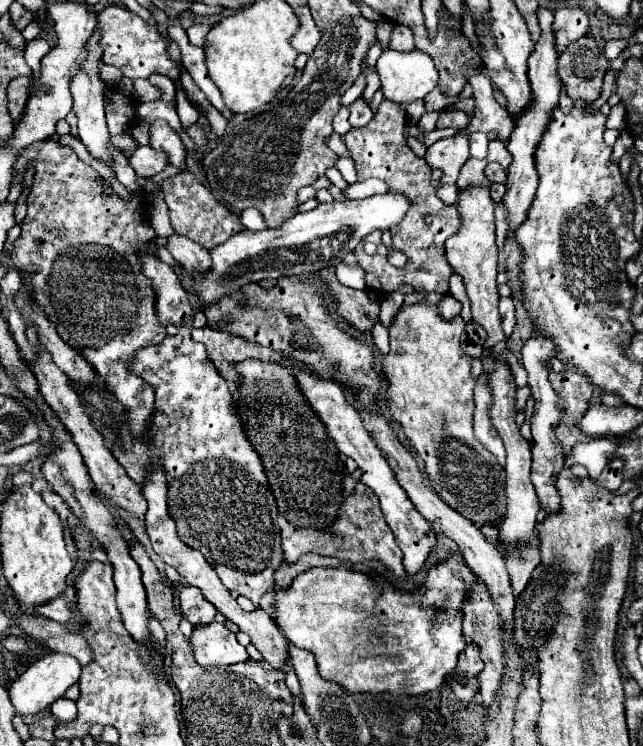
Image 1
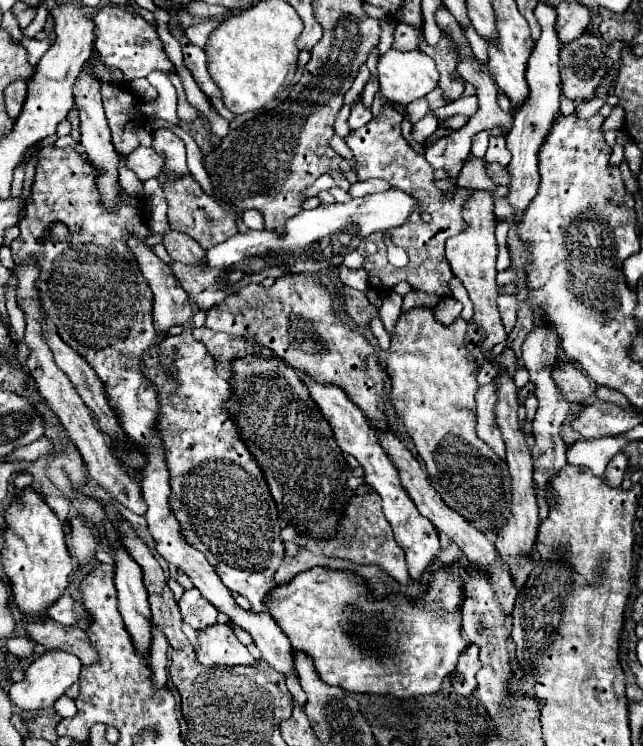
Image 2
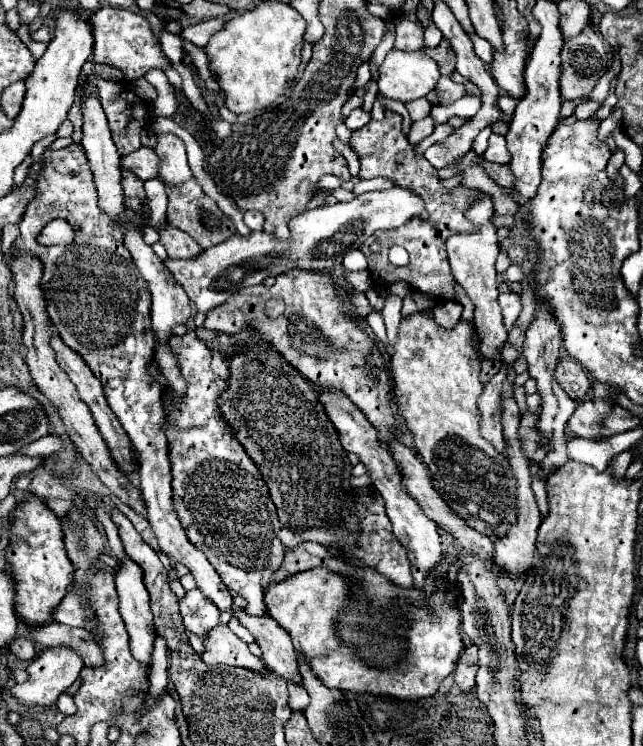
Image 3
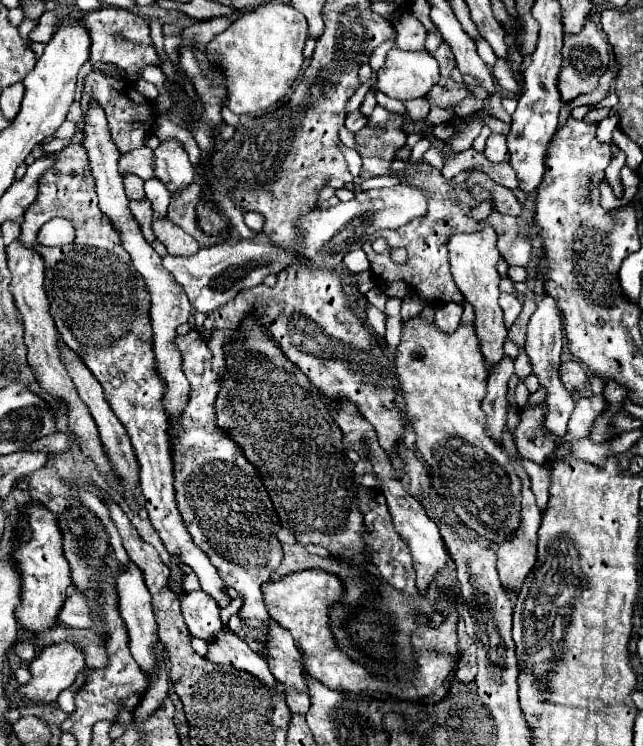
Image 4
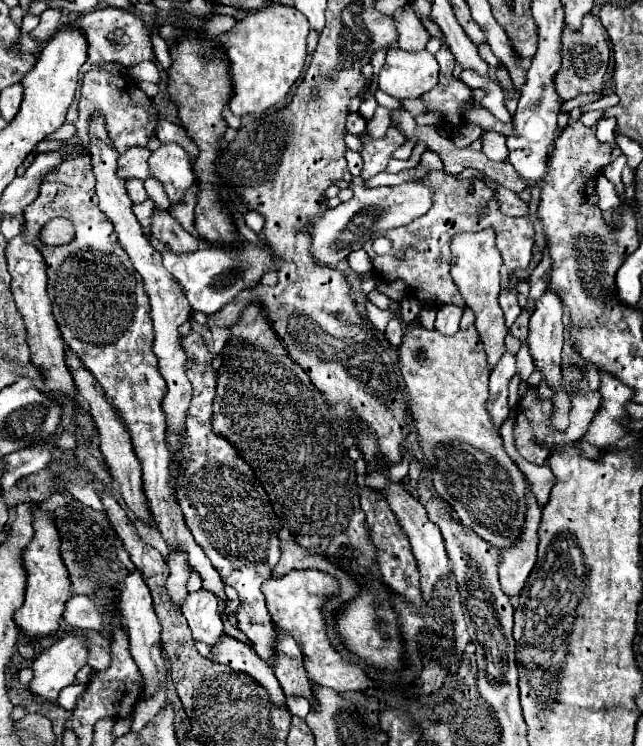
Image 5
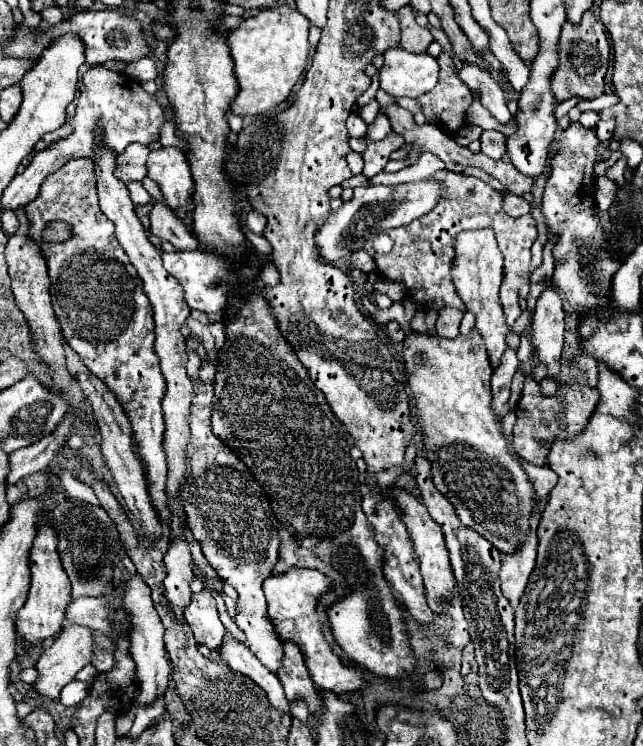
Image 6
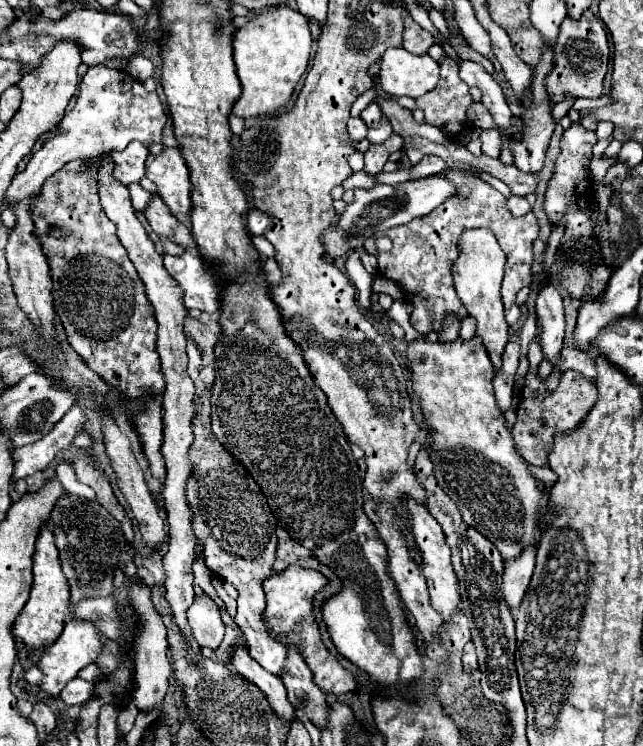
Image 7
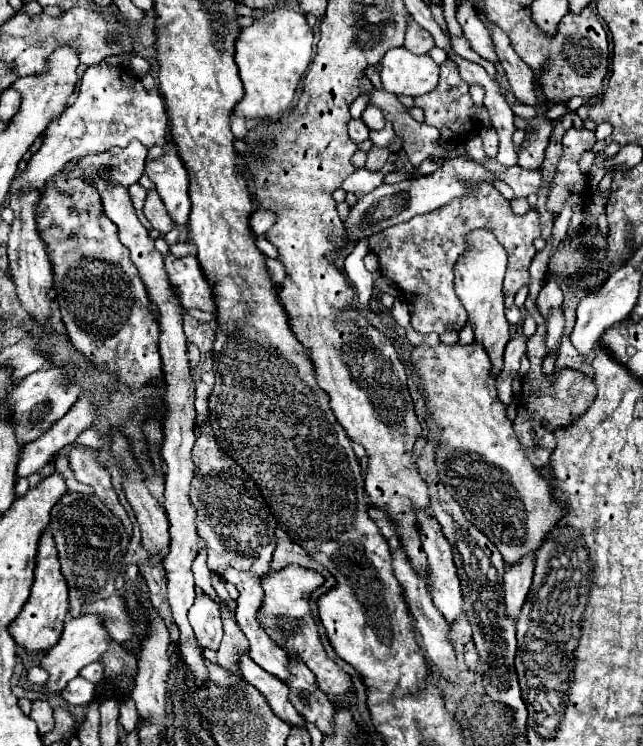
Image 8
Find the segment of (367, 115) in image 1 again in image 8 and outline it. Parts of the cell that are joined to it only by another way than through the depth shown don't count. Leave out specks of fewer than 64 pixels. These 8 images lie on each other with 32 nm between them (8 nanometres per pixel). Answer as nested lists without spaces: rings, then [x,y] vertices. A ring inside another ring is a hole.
[[[350,120],[348,132],[350,132],[350,138],[352,138],[356,144],[362,144],[364,140],[370,138],[370,130],[368,130],[368,126],[364,126],[362,120]]]

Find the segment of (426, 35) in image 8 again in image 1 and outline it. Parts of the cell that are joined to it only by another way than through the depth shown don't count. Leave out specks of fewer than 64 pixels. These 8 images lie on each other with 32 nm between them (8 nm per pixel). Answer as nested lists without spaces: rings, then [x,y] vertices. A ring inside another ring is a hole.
[[[396,24],[392,30],[392,40],[390,40],[390,48],[392,50],[402,50],[402,52],[410,52],[414,50],[414,34],[408,26],[404,24]]]

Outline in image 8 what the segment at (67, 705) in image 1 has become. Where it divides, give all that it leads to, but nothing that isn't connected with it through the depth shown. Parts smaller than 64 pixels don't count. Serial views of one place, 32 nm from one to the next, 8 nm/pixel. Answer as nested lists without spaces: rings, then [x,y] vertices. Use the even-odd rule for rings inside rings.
[[[76,676],[62,692],[64,700],[71,705],[88,706],[94,700],[94,684],[84,680],[82,676]]]

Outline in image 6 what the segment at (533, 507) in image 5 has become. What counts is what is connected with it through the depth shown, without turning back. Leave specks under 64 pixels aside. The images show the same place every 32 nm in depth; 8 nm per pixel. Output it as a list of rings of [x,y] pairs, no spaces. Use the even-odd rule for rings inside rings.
[[[534,508],[534,516],[532,516],[530,522],[532,522],[532,532],[530,532],[528,540],[524,542],[524,546],[520,546],[520,550],[516,554],[502,558],[500,582],[502,582],[502,592],[510,600],[512,608],[518,606],[518,602],[524,594],[524,588],[528,584],[528,578],[534,570],[536,548],[538,548],[536,528],[538,528],[538,522],[540,522],[540,510],[538,508]]]

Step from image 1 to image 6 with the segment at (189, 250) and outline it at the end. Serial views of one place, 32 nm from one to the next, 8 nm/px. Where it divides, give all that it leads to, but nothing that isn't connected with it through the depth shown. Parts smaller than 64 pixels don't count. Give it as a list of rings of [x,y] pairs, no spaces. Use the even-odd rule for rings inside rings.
[[[154,200],[148,218],[150,218],[152,234],[156,234],[160,240],[172,242],[178,250],[196,250],[198,248],[198,240],[194,238],[194,234],[188,230],[188,226],[184,226],[172,214],[172,210],[164,202]]]

